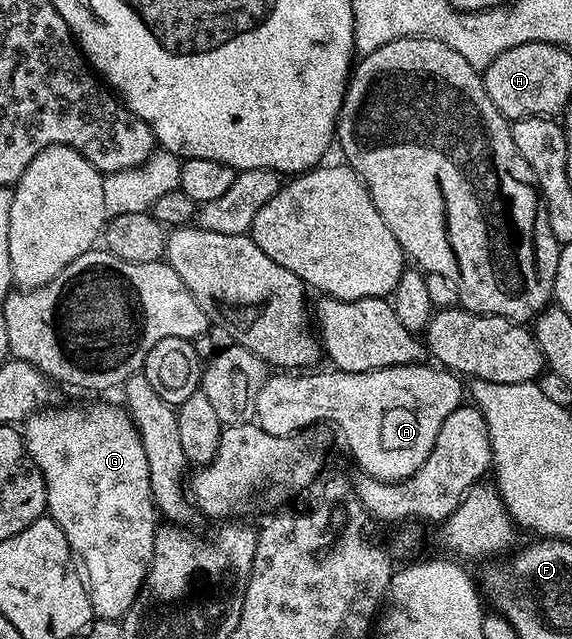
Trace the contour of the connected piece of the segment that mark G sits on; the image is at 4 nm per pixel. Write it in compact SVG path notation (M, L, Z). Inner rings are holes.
M97 401L94 405L65 405L62 409L45 407L25 418L23 436L27 451L45 480L48 516L67 535L69 550L89 592L94 618L120 622L145 582L153 558L159 510L153 504L147 455L143 455L139 431L129 418L129 410L117 405Z

